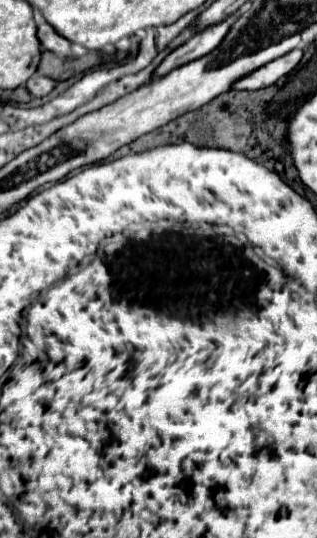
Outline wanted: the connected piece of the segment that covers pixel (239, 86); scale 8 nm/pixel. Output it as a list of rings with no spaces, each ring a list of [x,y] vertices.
[[[293,49],[289,53],[285,53],[283,57],[277,57],[275,61],[269,61],[267,65],[255,69],[253,73],[237,79],[231,89],[235,91],[255,91],[255,89],[263,89],[269,87],[273,83],[277,83],[281,77],[287,77],[295,65],[301,61],[301,49]]]

